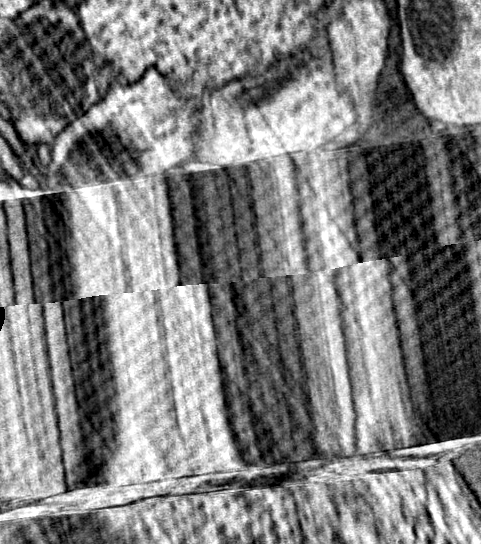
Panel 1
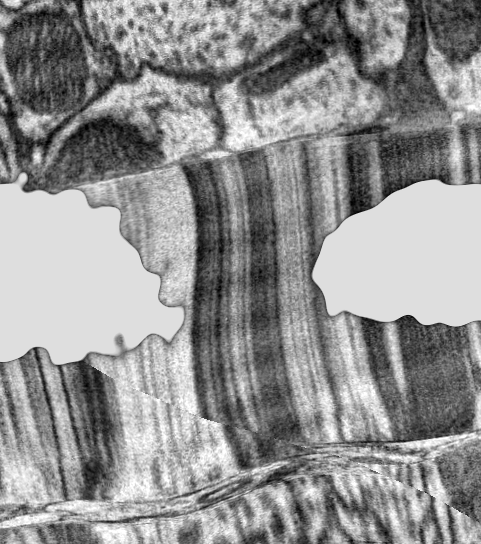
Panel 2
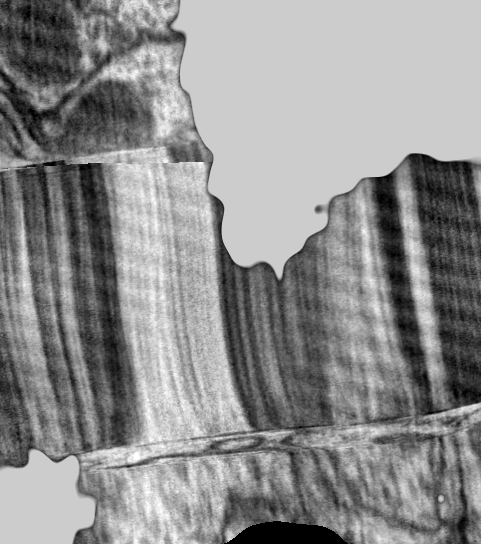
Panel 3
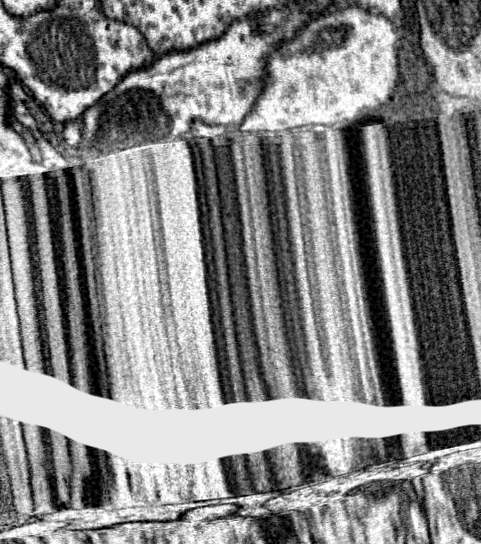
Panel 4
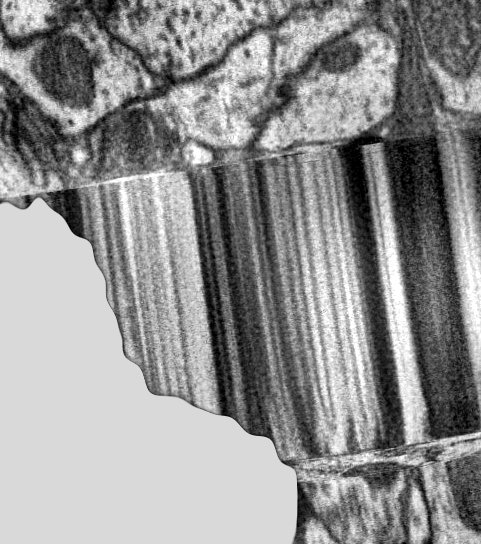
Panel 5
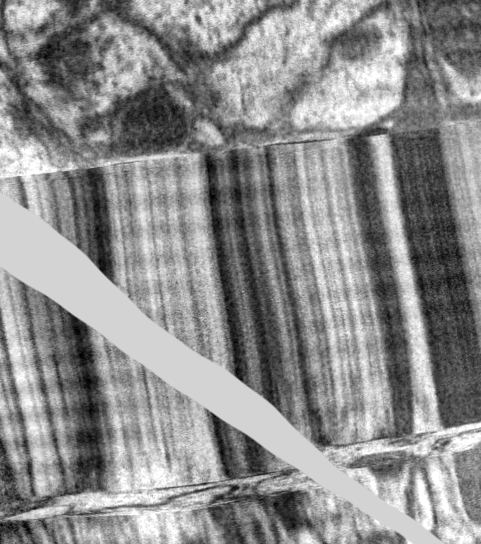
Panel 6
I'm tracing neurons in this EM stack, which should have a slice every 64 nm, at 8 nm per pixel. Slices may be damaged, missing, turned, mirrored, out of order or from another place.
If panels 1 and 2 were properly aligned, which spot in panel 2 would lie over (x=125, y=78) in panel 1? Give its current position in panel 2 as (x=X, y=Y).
(x=122, y=74)

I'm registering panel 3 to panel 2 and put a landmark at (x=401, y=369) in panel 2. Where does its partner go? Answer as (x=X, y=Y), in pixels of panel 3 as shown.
(x=432, y=336)

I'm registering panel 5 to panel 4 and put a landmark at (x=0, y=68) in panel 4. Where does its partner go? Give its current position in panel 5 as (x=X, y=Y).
(x=0, y=83)

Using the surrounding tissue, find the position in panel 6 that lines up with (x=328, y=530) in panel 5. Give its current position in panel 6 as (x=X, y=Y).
(x=322, y=538)

